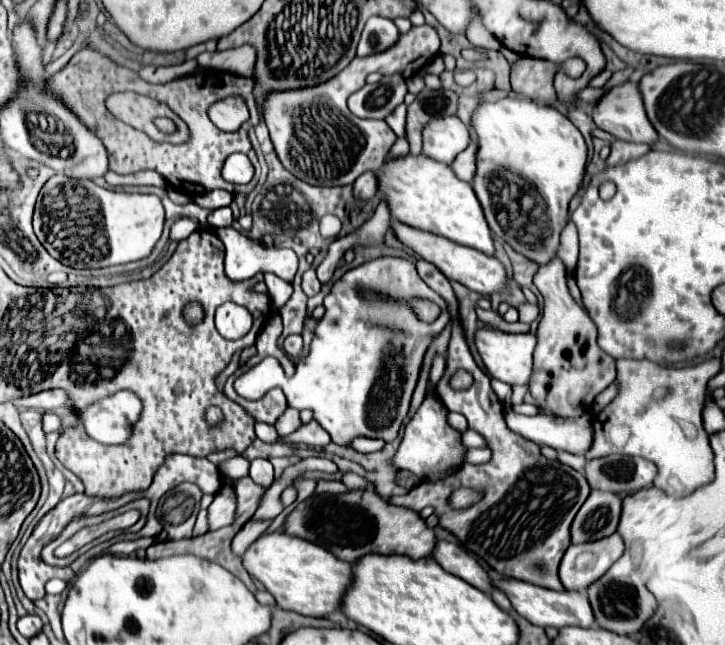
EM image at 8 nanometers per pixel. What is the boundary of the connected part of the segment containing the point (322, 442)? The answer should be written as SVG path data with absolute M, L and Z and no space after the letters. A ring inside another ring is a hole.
M312 419L310 423L302 425L294 433L288 435L288 443L292 445L308 445L308 447L326 447L330 443L330 435Z

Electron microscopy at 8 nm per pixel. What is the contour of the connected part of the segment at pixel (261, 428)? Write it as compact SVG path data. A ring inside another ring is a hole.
M256 423L256 437L266 441L266 443L274 443L278 439L278 433L276 433L276 427L274 425L268 425L268 423Z

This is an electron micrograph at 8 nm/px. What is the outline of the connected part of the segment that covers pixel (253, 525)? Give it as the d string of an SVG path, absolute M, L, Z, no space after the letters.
M250 519L248 523L244 523L244 527L240 527L240 531L234 535L232 551L234 551L236 555L242 555L242 553L246 551L246 547L248 547L250 543L254 543L270 525L272 525L272 519L268 519L268 521Z

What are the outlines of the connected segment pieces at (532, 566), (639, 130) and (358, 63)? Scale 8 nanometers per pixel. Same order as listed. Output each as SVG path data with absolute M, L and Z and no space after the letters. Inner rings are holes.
M454 323L452 329L446 369L436 385L436 393L448 411L462 413L468 419L468 427L484 437L492 457L486 463L486 469L460 469L454 477L444 481L422 481L406 495L394 497L392 503L412 511L422 511L432 505L434 513L440 517L440 525L454 533L468 551L484 559L496 573L554 591L564 591L564 585L558 579L558 565L570 545L572 519L590 495L588 481L572 467L546 459L536 443L508 431L502 403L490 387L490 377L470 355L458 323ZM458 369L466 369L474 377L474 385L466 391L454 391L448 385L450 377ZM456 487L480 491L482 499L474 507L454 509L450 505L450 495Z
M624 83L606 91L592 113L594 123L616 139L654 145L658 133L646 117L636 83Z
M430 25L412 27L404 33L396 47L382 51L380 55L354 57L340 75L318 83L314 87L302 87L292 91L272 91L260 101L264 123L270 129L272 143L282 165L298 179L310 185L352 185L364 171L376 171L382 167L384 155L396 141L394 131L382 119L360 119L350 113L346 101L352 93L364 87L364 79L372 71L400 71L420 69L440 49L438 33Z

